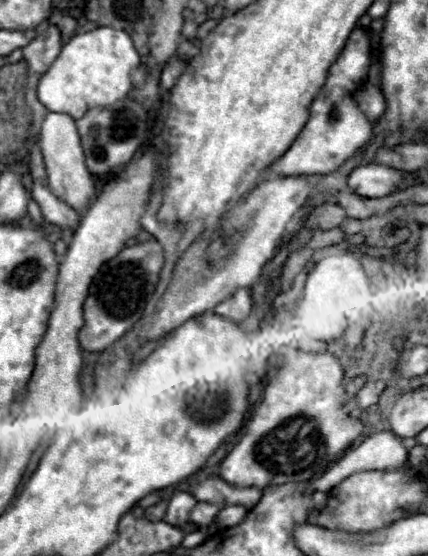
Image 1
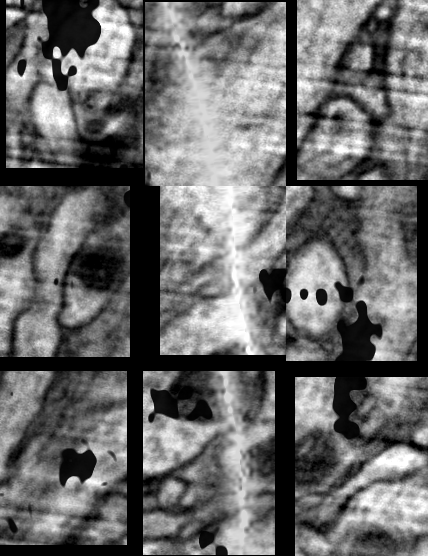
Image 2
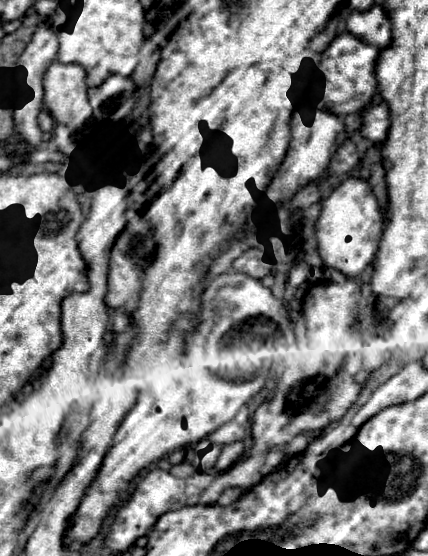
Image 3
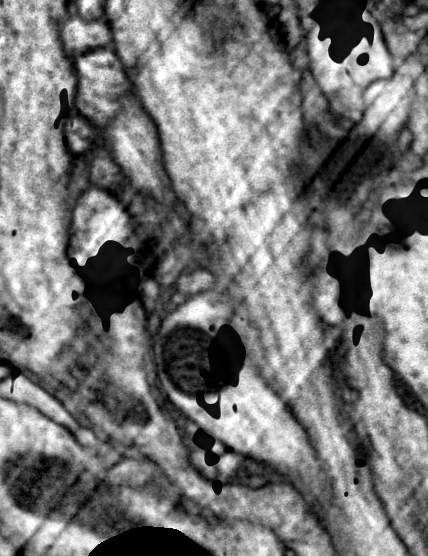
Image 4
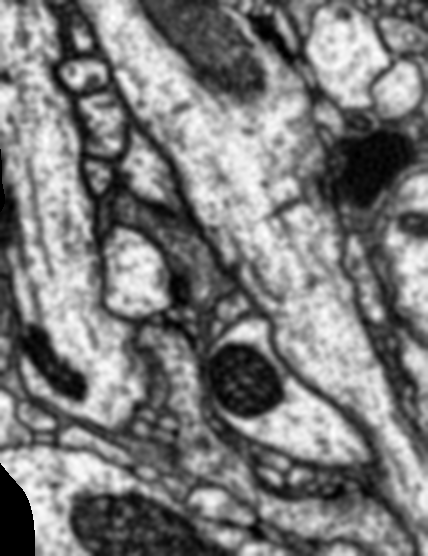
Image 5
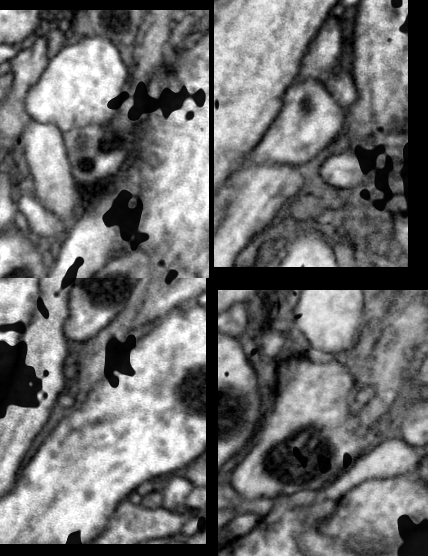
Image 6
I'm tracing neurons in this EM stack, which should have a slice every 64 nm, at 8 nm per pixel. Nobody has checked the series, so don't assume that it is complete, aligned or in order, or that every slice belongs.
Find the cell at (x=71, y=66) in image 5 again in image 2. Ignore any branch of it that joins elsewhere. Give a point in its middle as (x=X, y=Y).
(x=368, y=94)

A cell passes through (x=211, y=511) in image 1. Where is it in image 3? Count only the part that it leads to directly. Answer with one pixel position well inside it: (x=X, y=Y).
(x=230, y=454)

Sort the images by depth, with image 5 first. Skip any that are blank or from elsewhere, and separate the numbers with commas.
5, 4, 3, 2, 6, 1

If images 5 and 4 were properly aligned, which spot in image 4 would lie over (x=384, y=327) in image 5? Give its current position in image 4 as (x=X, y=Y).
(x=340, y=329)

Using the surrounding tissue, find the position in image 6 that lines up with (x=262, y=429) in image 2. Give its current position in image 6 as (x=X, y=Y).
(x=277, y=431)

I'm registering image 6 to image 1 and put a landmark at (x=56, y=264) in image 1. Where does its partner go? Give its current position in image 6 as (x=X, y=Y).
(x=43, y=276)

